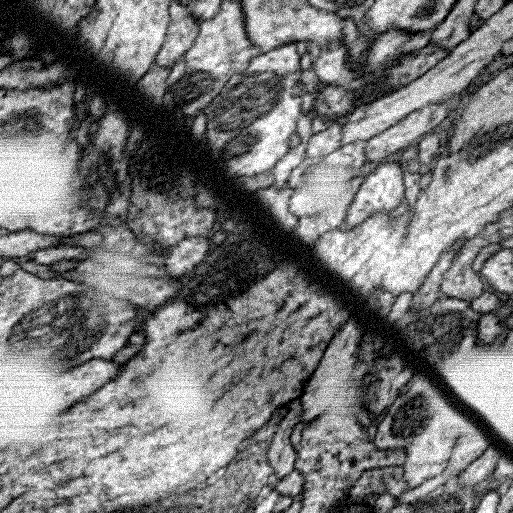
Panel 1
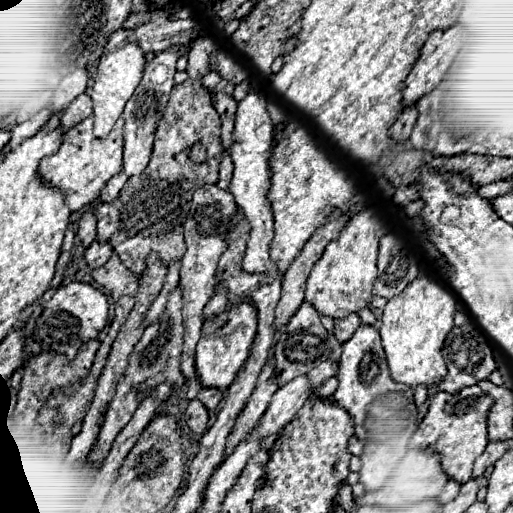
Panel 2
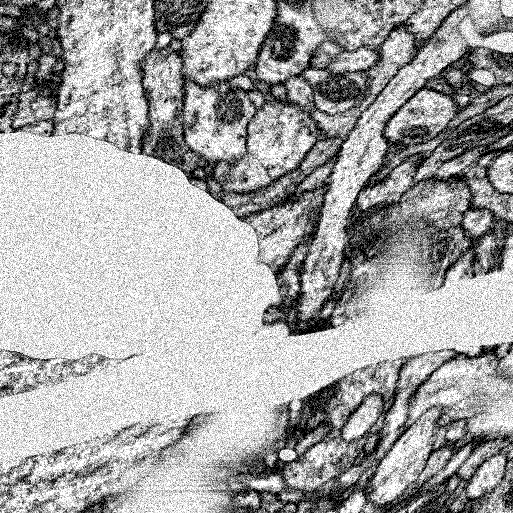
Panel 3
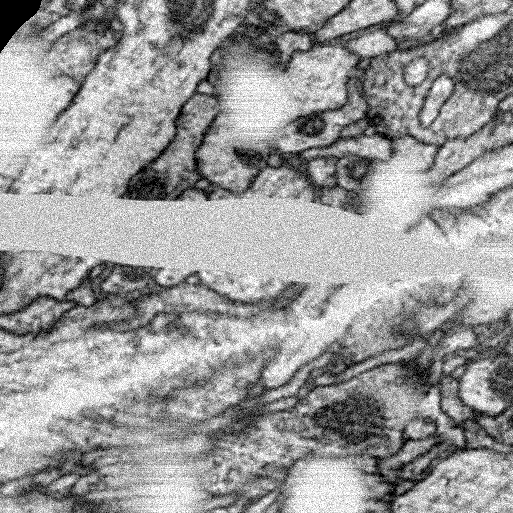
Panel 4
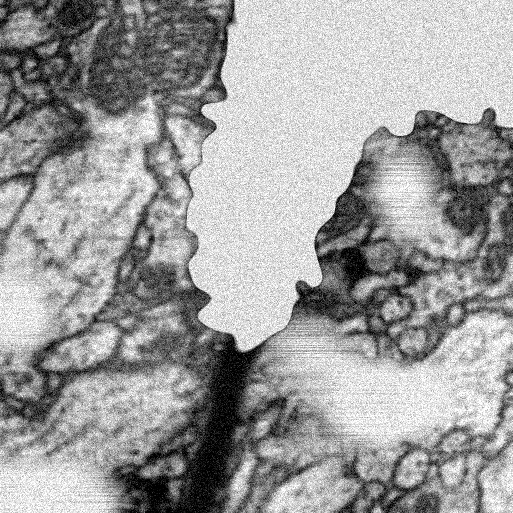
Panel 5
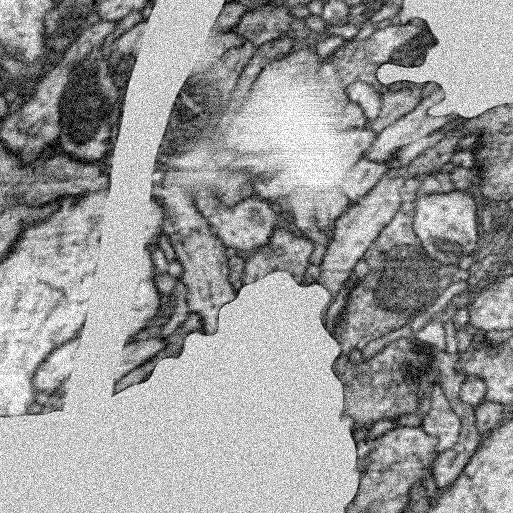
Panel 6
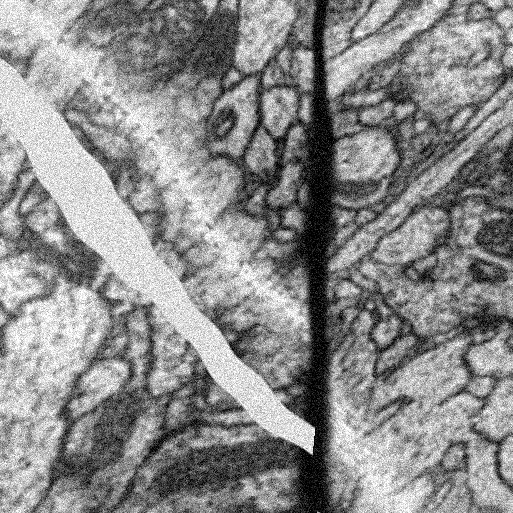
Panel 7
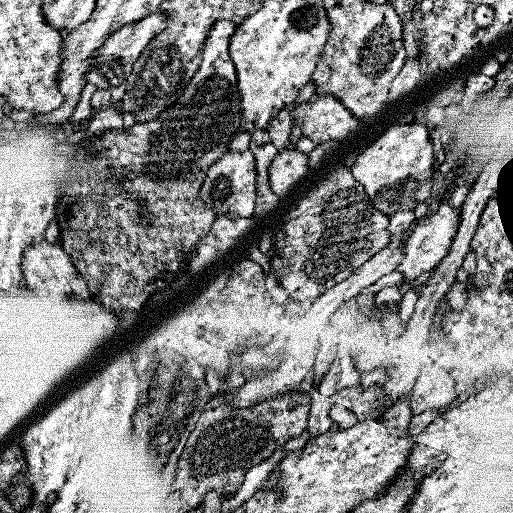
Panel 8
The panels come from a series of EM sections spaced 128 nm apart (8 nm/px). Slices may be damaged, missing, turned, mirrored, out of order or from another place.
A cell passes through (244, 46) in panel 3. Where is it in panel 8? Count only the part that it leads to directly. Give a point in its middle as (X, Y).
(272, 55)

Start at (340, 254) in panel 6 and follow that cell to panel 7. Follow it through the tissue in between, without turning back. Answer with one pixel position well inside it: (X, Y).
(366, 99)

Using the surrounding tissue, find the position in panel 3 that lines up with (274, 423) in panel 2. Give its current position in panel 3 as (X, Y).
(389, 41)

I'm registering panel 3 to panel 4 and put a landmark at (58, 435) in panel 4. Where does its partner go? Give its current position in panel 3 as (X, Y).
(157, 459)

